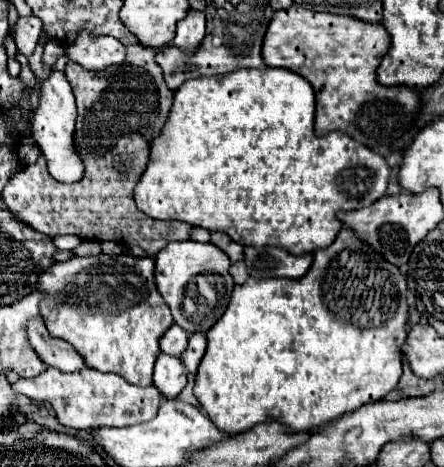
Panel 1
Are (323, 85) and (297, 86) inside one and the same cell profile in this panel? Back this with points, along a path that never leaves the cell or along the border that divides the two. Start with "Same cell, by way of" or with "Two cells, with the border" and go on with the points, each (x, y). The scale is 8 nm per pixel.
Two cells, with the border (267, 66), (290, 69), (290, 71), (295, 71), (298, 75), (309, 81), (315, 93), (314, 125)

